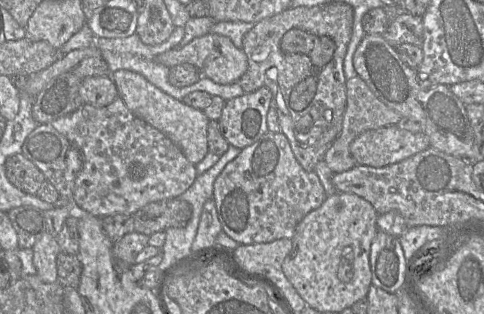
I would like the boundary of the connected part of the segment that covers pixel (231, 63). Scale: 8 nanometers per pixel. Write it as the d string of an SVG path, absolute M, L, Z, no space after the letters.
M214 33L194 38L180 49L163 52L156 56L155 62L170 69L183 63L192 64L203 77L222 85L237 83L248 67L247 56L243 50L238 49L228 37Z

